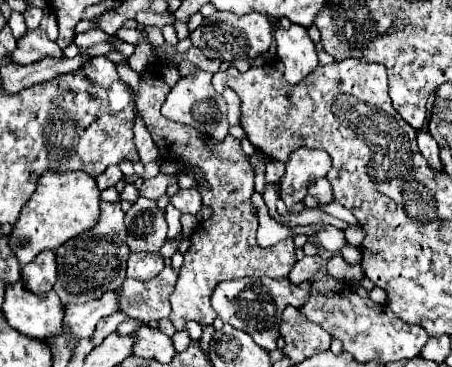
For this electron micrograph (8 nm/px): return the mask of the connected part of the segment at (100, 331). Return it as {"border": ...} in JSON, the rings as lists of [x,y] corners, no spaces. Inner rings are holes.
{"border":[[[114,313],[114,315],[104,317],[104,319],[96,325],[96,331],[94,331],[94,335],[92,335],[92,343],[94,343],[94,345],[100,345],[102,339],[104,339],[106,335],[114,333],[114,331],[118,329],[118,325],[120,325],[122,321],[126,321],[126,319],[130,319],[130,317],[126,317],[124,313]]]}

